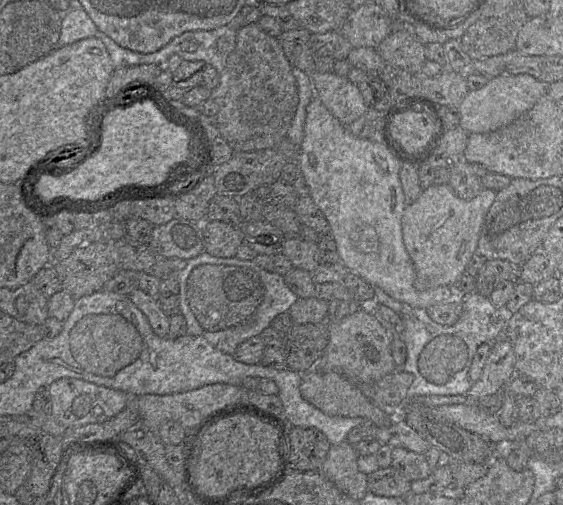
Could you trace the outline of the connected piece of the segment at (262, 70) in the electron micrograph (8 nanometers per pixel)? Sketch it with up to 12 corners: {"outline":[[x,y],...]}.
{"outline":[[237,29],[211,98],[233,151],[275,148],[299,103],[278,38]]}

